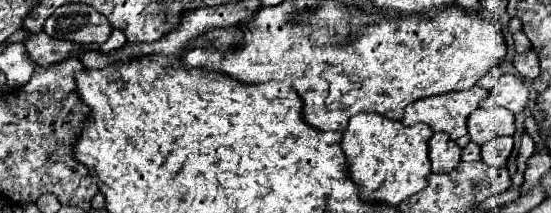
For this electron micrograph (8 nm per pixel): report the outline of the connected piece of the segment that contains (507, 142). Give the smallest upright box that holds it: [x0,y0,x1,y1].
[482,136,514,168]

